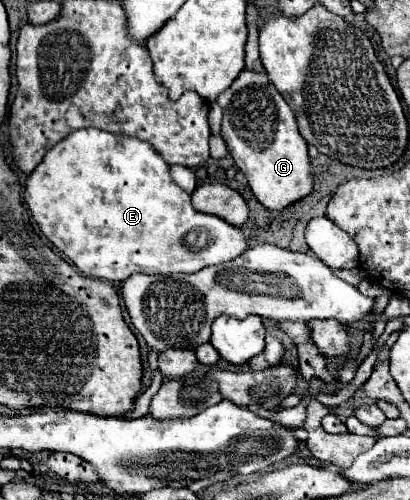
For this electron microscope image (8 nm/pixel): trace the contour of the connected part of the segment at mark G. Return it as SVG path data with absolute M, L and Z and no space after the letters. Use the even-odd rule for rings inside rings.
M243 71L233 85L217 97L217 103L223 109L221 137L225 139L237 169L247 177L253 195L267 209L281 211L311 193L313 177L307 143L299 133L295 113L265 71Z

